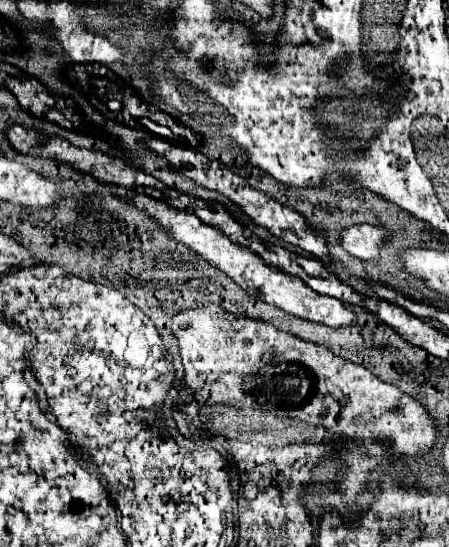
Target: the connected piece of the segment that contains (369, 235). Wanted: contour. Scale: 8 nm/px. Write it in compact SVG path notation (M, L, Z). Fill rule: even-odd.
M352 225L340 231L340 247L346 249L350 255L376 261L378 259L378 247L382 245L386 237L386 231L374 225Z

